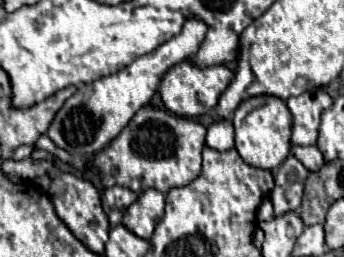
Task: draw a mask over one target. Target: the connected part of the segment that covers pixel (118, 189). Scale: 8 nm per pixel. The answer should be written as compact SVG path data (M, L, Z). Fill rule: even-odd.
M112 186L102 192L100 200L102 200L104 212L108 214L110 228L114 228L122 220L126 206L130 206L130 202L134 202L134 198L138 198L138 194L134 194L132 190L126 190L122 186Z

